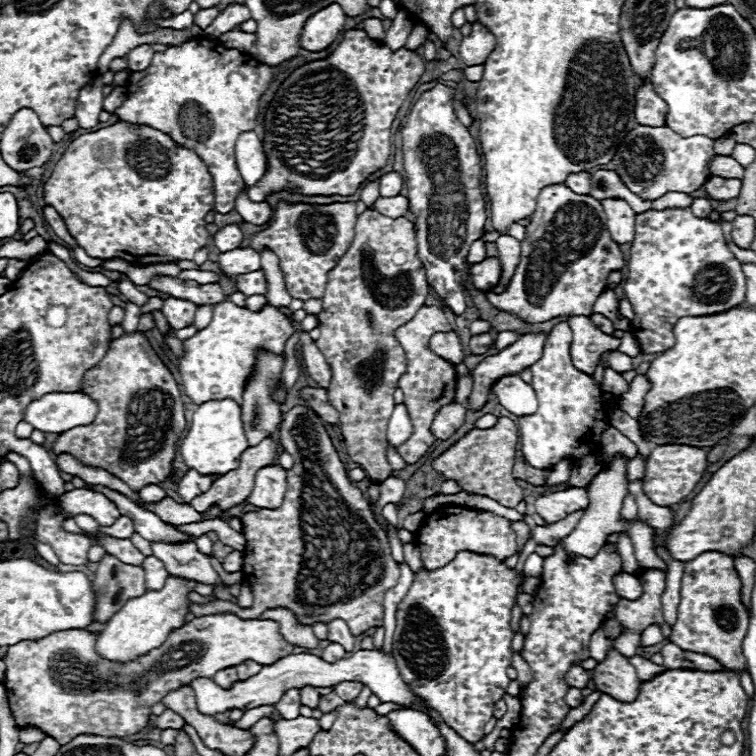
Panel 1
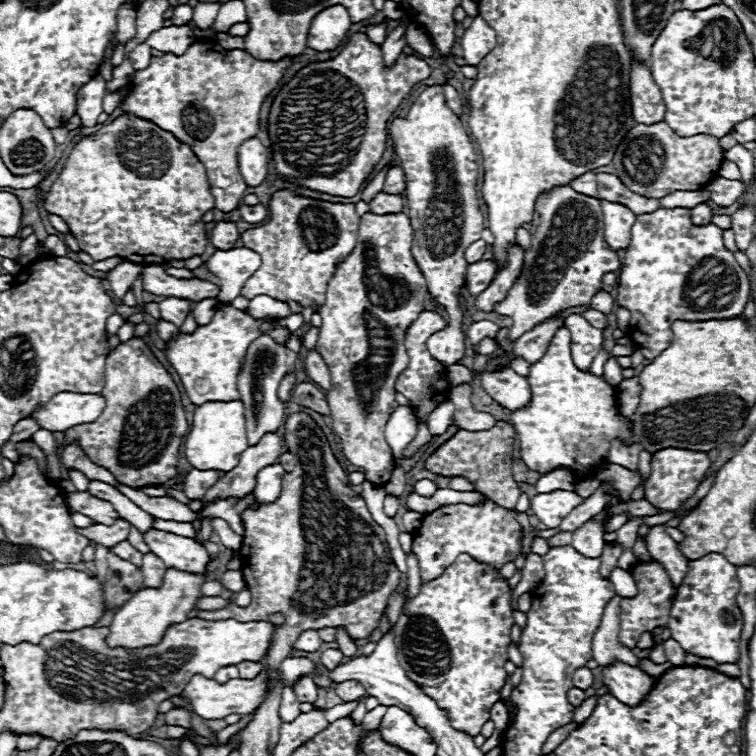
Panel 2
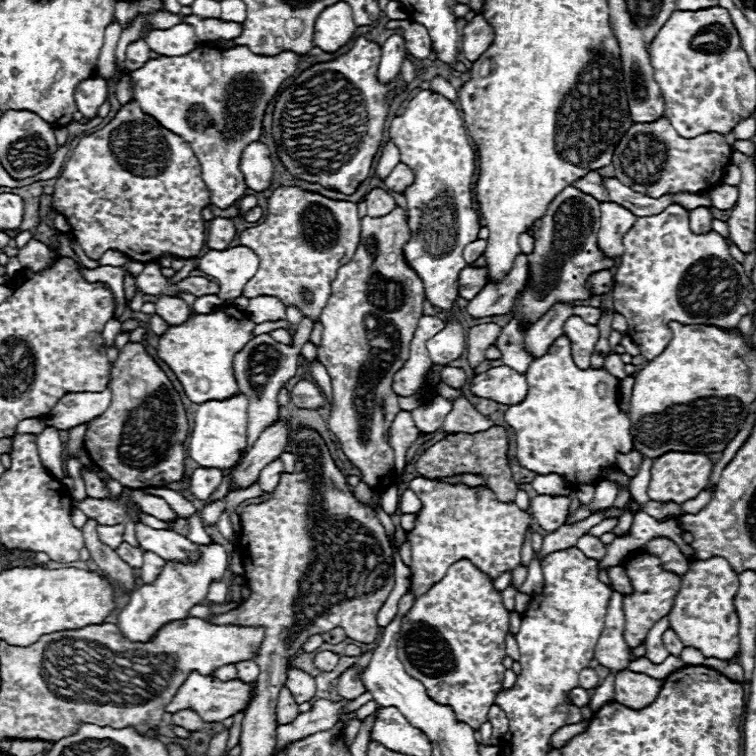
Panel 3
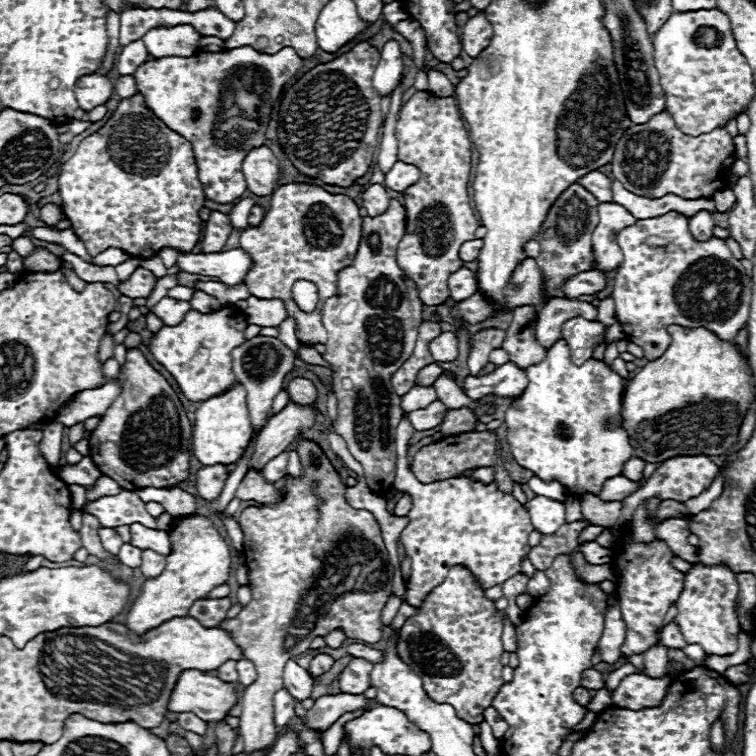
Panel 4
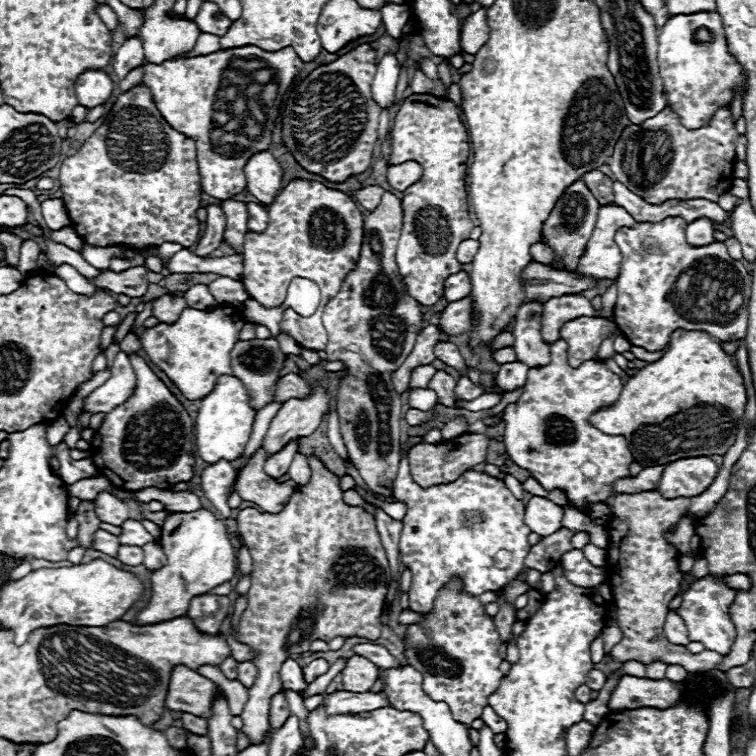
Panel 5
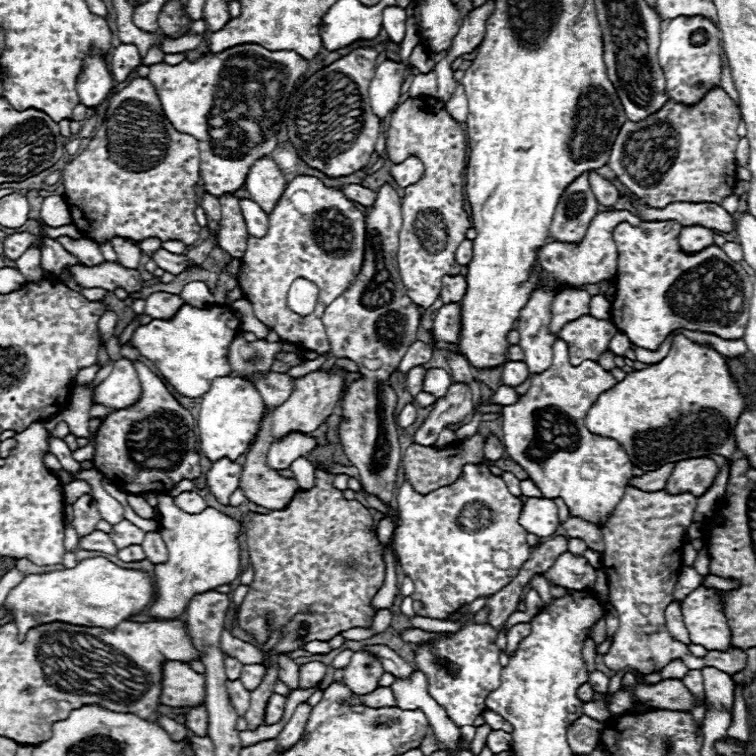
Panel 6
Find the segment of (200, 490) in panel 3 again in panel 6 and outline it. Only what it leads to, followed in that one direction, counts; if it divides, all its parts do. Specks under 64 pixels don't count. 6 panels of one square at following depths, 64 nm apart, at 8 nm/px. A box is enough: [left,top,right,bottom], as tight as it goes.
[206,460,242,504]

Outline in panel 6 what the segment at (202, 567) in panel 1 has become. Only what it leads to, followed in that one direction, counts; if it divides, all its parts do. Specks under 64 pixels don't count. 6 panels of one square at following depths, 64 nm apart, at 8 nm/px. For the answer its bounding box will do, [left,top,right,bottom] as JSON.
[110,520,146,550]

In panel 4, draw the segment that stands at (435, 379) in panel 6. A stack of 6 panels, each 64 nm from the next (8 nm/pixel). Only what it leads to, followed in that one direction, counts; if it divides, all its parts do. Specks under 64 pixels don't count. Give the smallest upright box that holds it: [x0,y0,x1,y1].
[432,374,476,408]

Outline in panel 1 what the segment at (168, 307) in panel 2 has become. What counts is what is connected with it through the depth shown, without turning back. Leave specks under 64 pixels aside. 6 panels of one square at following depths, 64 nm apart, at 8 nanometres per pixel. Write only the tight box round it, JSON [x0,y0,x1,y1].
[160,298,196,330]

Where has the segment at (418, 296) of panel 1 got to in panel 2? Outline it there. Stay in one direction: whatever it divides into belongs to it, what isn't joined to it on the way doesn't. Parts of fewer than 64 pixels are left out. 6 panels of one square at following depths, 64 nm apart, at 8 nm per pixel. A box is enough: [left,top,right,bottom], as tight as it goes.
[316,212,428,486]

